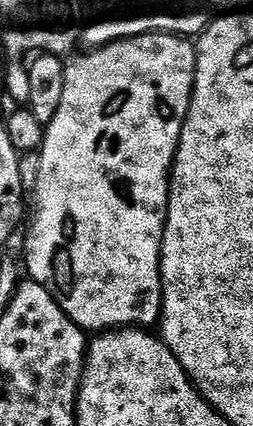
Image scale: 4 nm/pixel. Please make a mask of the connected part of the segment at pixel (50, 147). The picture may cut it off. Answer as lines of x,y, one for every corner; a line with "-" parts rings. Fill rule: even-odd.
147,33
132,37
129,41
116,41
101,49
85,52
85,57
76,57
65,64
66,87
62,90
62,103
58,112
44,130
44,143
38,152
42,167
38,170
38,183
34,190
36,214
31,214
32,230
24,245
23,264
31,280
46,287
50,295
66,311
75,325
85,331
111,331
125,327
152,327
160,320
162,303
162,279
160,278
160,252
164,238
164,224
168,218
168,179
172,175
172,164
180,146
184,116
192,102
192,88
196,78
196,47
191,40
177,37
174,33

